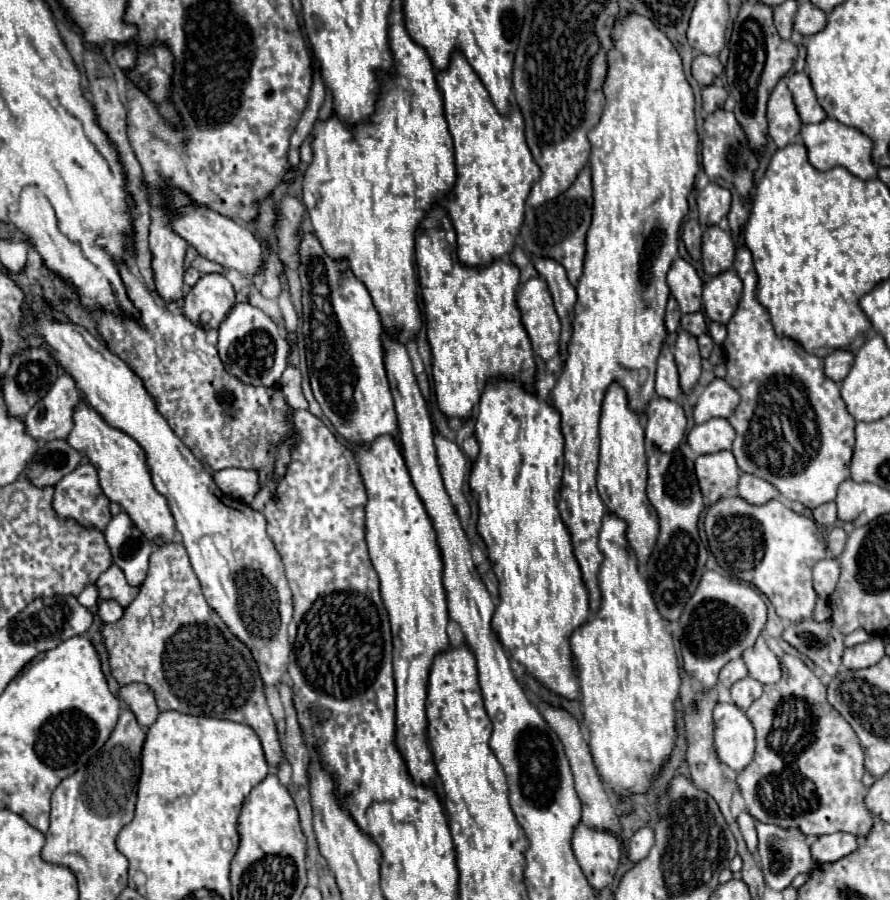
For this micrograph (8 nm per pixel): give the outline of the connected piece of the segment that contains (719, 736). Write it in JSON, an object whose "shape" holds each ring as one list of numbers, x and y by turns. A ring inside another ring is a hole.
{"shape":[[716,704,714,744,718,758,740,772,754,756,754,728,746,712,736,704]]}

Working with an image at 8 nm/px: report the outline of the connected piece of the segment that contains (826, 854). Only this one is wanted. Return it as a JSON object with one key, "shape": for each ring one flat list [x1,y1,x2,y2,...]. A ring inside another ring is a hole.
{"shape":[[838,832,838,834,828,834,828,836,816,838,810,846,810,852,818,864,826,864,826,862,836,862,836,860,848,856,856,848,858,848,856,836]]}

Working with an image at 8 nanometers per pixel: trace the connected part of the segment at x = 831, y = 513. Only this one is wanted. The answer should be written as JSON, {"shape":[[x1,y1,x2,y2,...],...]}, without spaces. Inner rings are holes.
{"shape":[[826,502,826,504,822,504,822,506,818,506,816,510,812,510,812,516,814,516,814,520,818,522,818,524,822,524,822,526,830,526,830,524,834,524,836,522,836,504,834,502]]}

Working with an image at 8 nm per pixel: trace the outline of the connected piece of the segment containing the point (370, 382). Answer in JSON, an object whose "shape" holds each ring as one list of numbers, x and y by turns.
{"shape":[[304,234,300,246,300,280,302,280,302,312,304,312,304,342,308,358,308,374,312,382,312,392,320,404,326,418,334,424,336,432,356,446,370,446,378,436,390,434,398,440,398,422,394,412,394,402,384,370,384,348,382,348,382,322,372,304,366,286,352,276,346,262,336,262,328,258,314,234]]}

